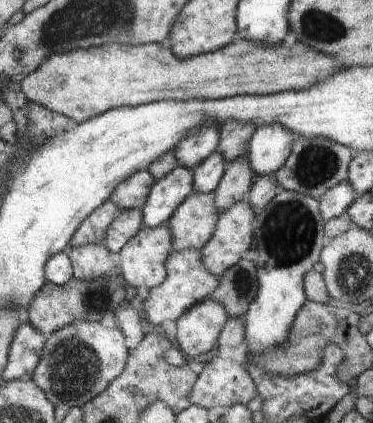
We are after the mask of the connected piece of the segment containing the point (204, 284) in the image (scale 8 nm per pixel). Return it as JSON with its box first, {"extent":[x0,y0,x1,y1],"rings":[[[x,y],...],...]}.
{"extent":[144,249,220,329],"rings":[[[189,249],[171,252],[165,263],[166,277],[163,283],[149,291],[149,297],[144,301],[144,311],[149,323],[158,329],[164,321],[176,321],[194,304],[209,298],[219,286],[220,275],[209,272],[204,267],[200,250]]]}

